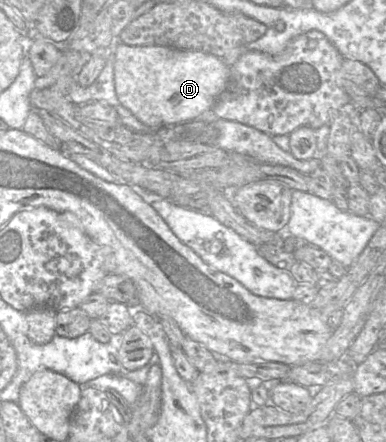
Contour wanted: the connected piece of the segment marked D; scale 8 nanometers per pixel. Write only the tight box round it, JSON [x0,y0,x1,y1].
[114,40,231,128]

